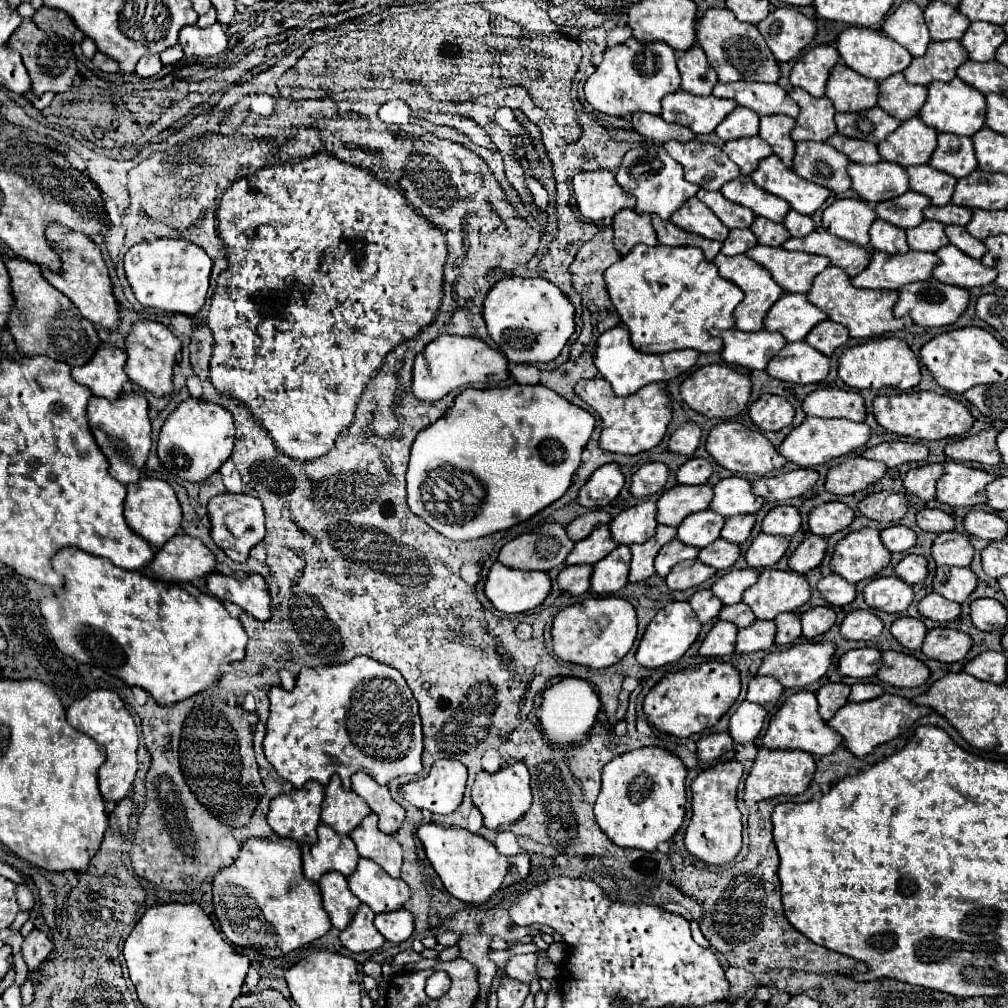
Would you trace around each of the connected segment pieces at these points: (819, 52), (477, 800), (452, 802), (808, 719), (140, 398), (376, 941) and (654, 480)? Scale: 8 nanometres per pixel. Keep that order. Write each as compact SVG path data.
M821 44L809 48L791 68L791 86L799 86L813 96L823 96L829 72L837 62L839 52L833 46Z
M517 762L513 766L505 766L495 774L479 772L477 780L471 788L473 804L483 814L483 824L491 830L515 824L531 806L531 788L529 788L529 770L523 762Z
M437 760L427 778L401 786L403 798L435 814L453 814L463 800L467 768L459 760Z
M797 692L793 696L789 696L783 706L773 714L769 728L763 736L763 746L769 750L801 750L801 752L809 752L811 756L825 756L831 754L841 742L841 736L837 732L833 732L821 718L817 712L817 698L813 692Z
M121 394L117 402L105 398L91 398L87 414L93 428L93 436L109 460L109 474L121 484L135 484L141 478L141 470L147 462L151 450L151 422L149 422L149 404L143 394Z
M361 904L357 914L353 916L351 924L341 932L341 944L351 952L375 952L383 946L385 938L373 924L375 914L369 906Z
M663 462L643 464L633 474L629 492L637 498L643 498L643 496L649 496L649 494L657 494L663 488L665 482L667 482L667 466Z

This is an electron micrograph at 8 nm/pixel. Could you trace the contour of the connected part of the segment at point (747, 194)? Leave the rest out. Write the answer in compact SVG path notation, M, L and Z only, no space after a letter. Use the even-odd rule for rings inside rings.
M739 176L739 178L723 184L721 194L731 202L751 208L755 212L755 216L763 216L773 222L783 222L785 214L791 210L783 198L761 190L759 186L755 186L751 182L749 176Z

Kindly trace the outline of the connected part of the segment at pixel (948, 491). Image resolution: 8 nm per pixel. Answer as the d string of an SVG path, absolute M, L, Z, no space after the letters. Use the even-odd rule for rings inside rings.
M945 462L943 478L939 478L935 500L949 506L977 506L985 504L985 486L993 482L995 476L983 470L967 468L959 462Z

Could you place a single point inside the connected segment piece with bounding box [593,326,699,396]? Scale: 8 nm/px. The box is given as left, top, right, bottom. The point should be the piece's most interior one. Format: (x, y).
(626, 369)

